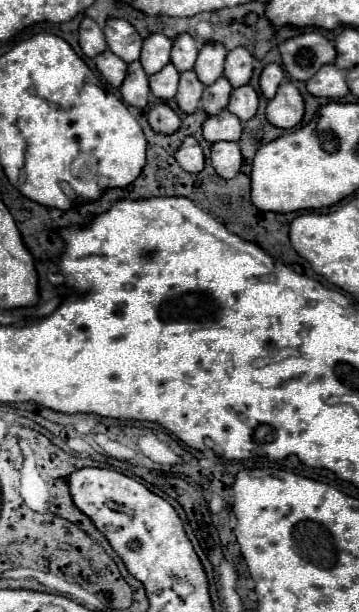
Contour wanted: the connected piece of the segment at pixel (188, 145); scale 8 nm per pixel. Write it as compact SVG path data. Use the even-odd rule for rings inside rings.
M186 137L180 145L180 149L174 153L178 165L188 173L200 173L204 169L204 155L202 147L194 137Z

